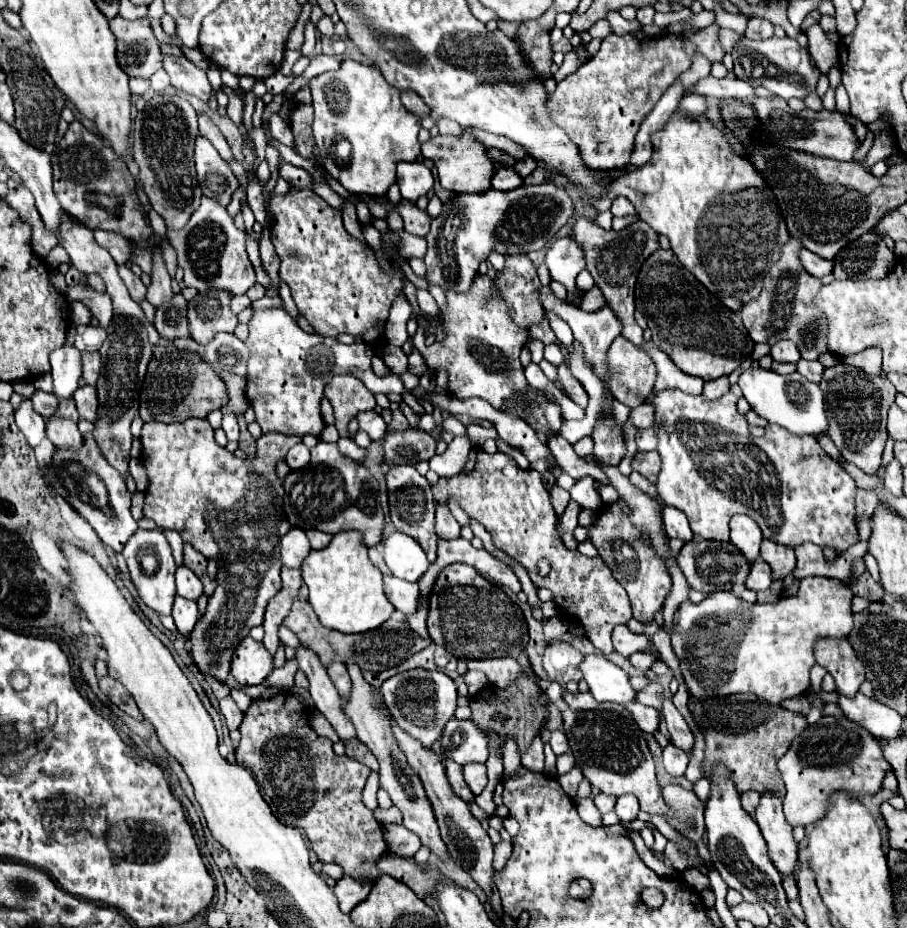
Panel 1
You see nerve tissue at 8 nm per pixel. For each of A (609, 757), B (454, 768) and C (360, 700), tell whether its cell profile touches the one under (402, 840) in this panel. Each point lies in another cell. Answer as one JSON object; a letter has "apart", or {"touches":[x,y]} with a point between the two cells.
{"A":"apart","B":"apart","C":{"touches":[412,832]}}

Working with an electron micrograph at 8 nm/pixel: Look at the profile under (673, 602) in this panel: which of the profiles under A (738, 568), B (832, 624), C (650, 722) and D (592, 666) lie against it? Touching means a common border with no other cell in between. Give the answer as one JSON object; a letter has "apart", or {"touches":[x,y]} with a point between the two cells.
{"A":{"touches":[682,572]},"B":{"touches":[674,613]},"C":"apart","D":"apart"}

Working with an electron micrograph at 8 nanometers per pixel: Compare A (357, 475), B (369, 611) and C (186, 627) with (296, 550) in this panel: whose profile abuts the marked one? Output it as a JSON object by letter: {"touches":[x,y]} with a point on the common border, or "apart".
{"A":{"touches":[299,527]},"B":{"touches":[305,558]},"C":"apart"}

